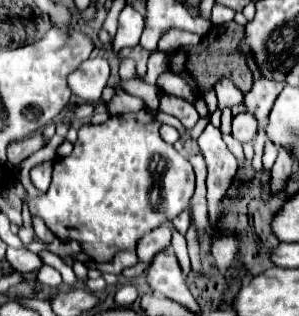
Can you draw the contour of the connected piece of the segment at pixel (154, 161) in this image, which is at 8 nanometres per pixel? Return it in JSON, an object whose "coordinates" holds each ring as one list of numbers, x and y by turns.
{"coordinates":[[141,109,135,115,113,115,103,125,83,124,78,130,73,153,53,163,49,191,29,201,31,213,39,215,59,239,81,241,83,251,97,263,111,261,117,251,135,249,137,239,177,217,189,205,195,189,193,167,183,161,173,145,161,139,159,127,161,121,149,109]]}

